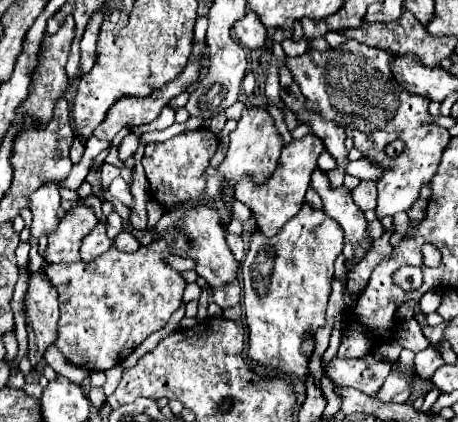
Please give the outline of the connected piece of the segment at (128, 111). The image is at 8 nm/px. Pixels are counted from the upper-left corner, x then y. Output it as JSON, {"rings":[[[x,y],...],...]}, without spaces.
{"rings":[[[192,45],[192,55],[190,55],[190,63],[186,65],[186,71],[182,71],[182,75],[178,75],[178,79],[174,79],[174,83],[166,83],[166,87],[162,87],[162,91],[156,91],[150,99],[122,99],[118,103],[114,103],[114,107],[106,113],[106,119],[104,123],[98,125],[98,129],[94,129],[94,137],[98,139],[104,139],[104,141],[112,141],[114,135],[120,131],[120,129],[128,129],[128,127],[134,127],[134,125],[146,125],[146,123],[152,123],[160,111],[168,105],[168,101],[176,95],[180,95],[182,91],[186,91],[192,83],[198,81],[198,75],[200,75],[200,57],[204,53],[206,45]]]}

